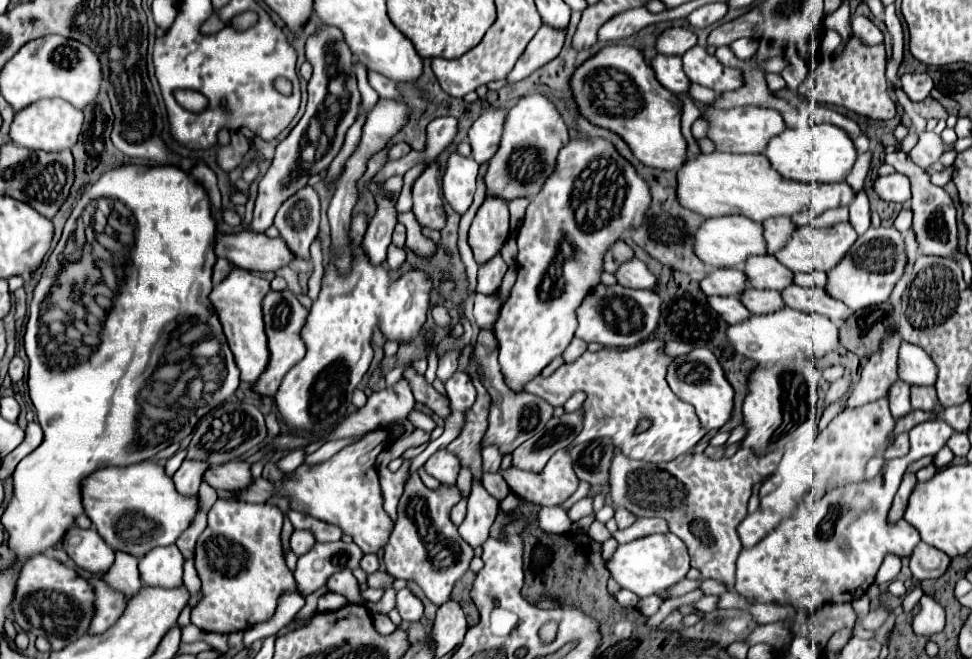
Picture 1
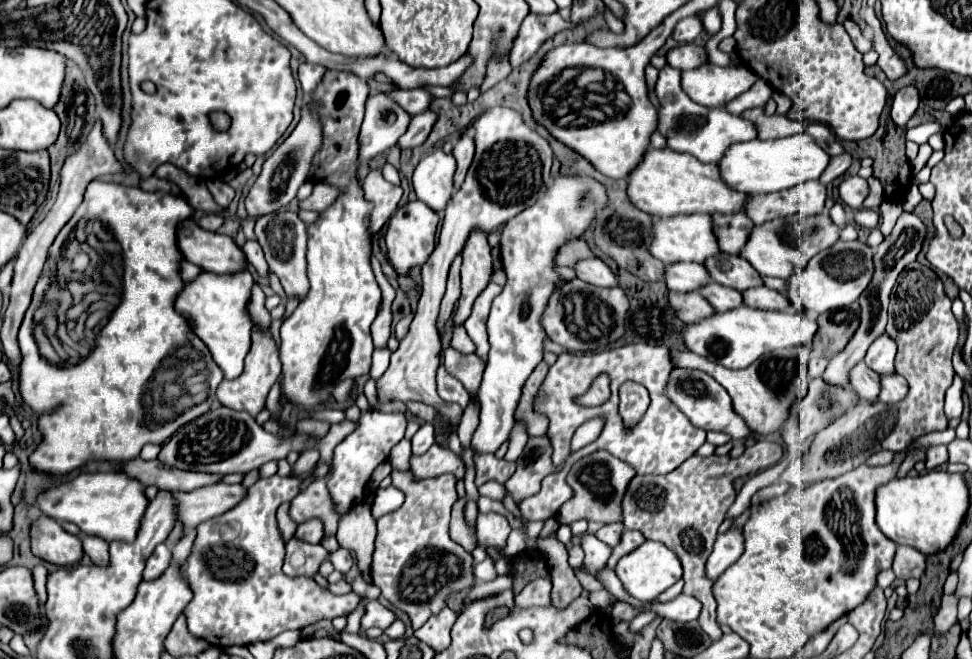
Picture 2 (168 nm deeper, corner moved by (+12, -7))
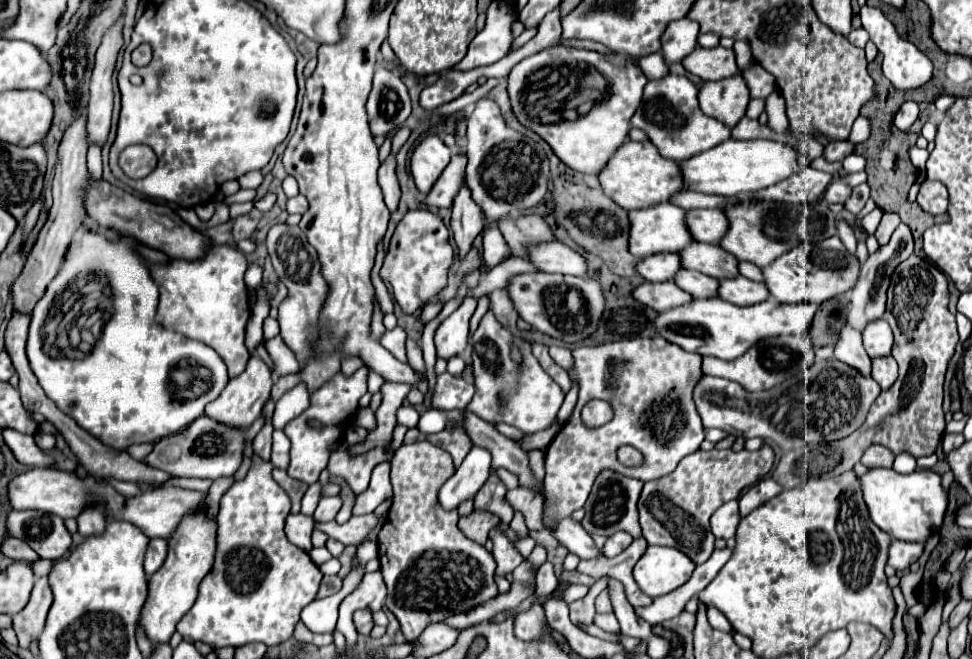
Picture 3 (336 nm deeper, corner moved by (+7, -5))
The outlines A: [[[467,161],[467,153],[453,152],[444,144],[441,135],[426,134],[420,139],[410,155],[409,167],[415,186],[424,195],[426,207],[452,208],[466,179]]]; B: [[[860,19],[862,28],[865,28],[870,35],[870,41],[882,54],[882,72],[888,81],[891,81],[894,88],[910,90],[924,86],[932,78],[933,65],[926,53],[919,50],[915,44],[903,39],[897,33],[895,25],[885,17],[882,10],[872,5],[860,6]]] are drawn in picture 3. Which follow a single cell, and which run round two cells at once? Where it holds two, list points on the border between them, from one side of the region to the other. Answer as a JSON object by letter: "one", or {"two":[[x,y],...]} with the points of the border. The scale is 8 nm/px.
{"A":{"two":[[453,152],[432,188],[424,195]]},"B":"one"}

